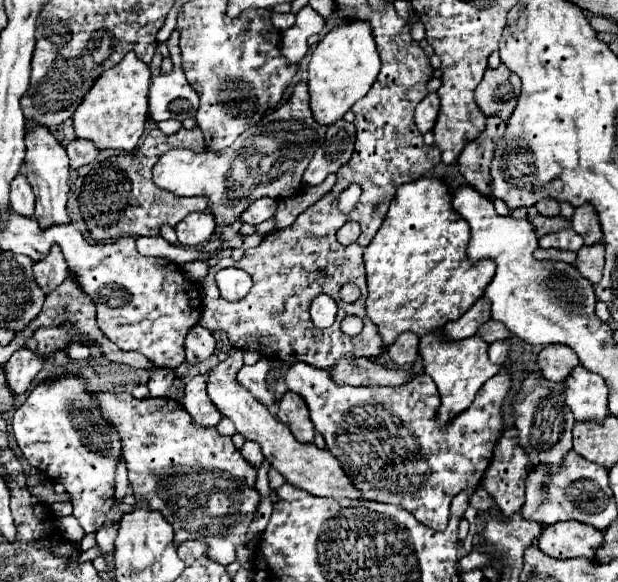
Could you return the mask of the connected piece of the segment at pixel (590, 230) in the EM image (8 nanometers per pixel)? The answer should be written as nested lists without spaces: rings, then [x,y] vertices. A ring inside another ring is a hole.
[[[584,204],[582,208],[576,208],[574,218],[572,218],[572,228],[584,238],[586,246],[602,242],[598,214],[596,214],[596,210],[590,204]]]

